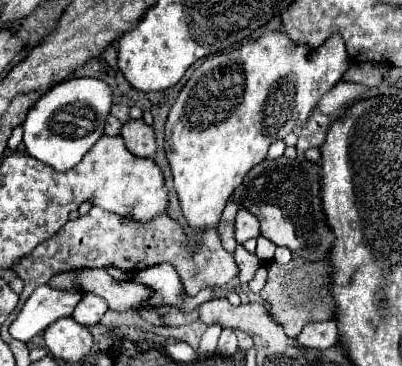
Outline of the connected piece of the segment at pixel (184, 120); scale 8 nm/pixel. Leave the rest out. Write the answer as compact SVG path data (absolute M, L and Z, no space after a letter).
M269 31L265 35L261 35L257 41L253 43L247 43L231 53L223 53L223 55L213 55L213 57L207 57L197 69L195 73L191 75L191 79L183 85L179 97L175 99L175 105L171 107L169 111L169 117L167 117L167 123L165 123L165 155L167 155L167 161L169 161L169 167L171 167L171 175L173 175L173 187L177 191L177 197L179 197L179 203L181 203L181 211L183 211L183 217L187 219L189 227L193 231L199 231L203 233L205 229L215 229L217 227L217 221L225 209L225 205L231 201L237 185L241 185L241 181L245 179L245 175L255 167L259 165L261 161L265 161L267 157L267 151L269 151L269 145L277 139L285 139L285 135L297 131L309 117L309 113L315 109L315 105L319 103L319 99L337 83L341 81L341 77L345 75L345 71L349 69L349 55L345 51L345 45L341 41L341 37L331 37L325 45L321 45L319 49L313 49L313 47L307 47L307 45L295 45L285 33L281 31Z

